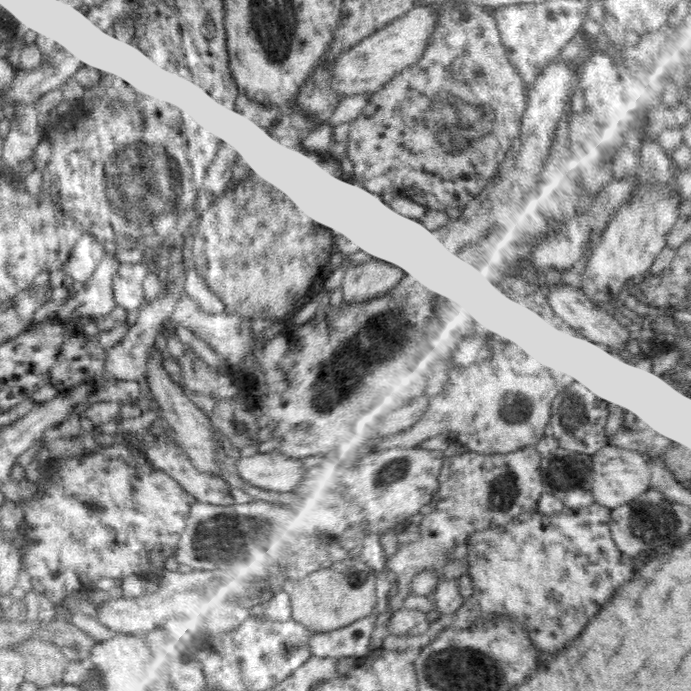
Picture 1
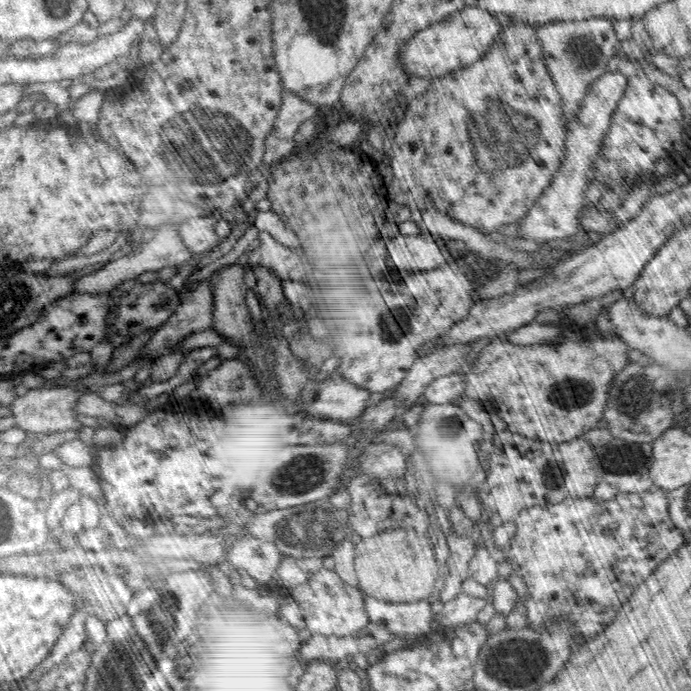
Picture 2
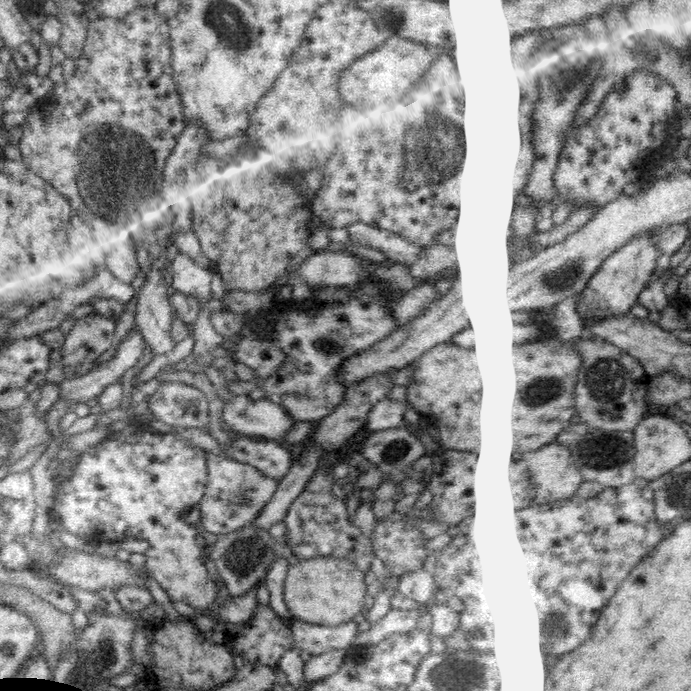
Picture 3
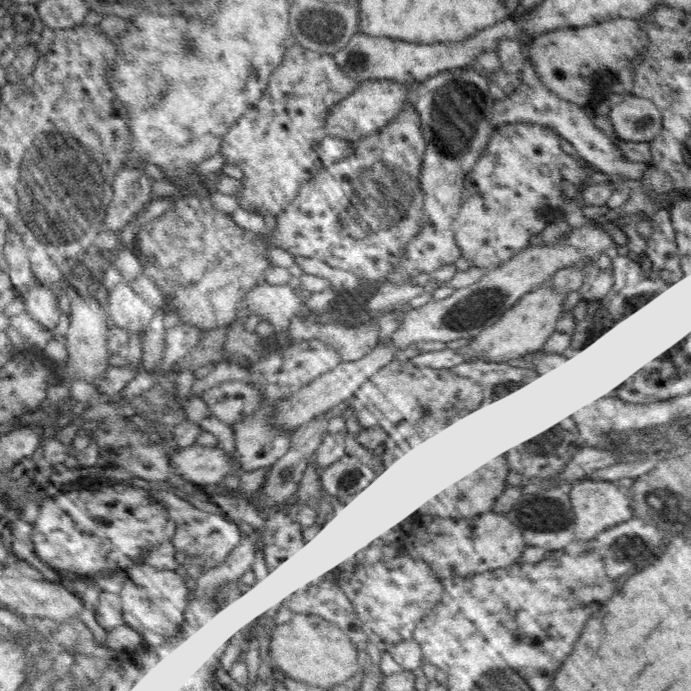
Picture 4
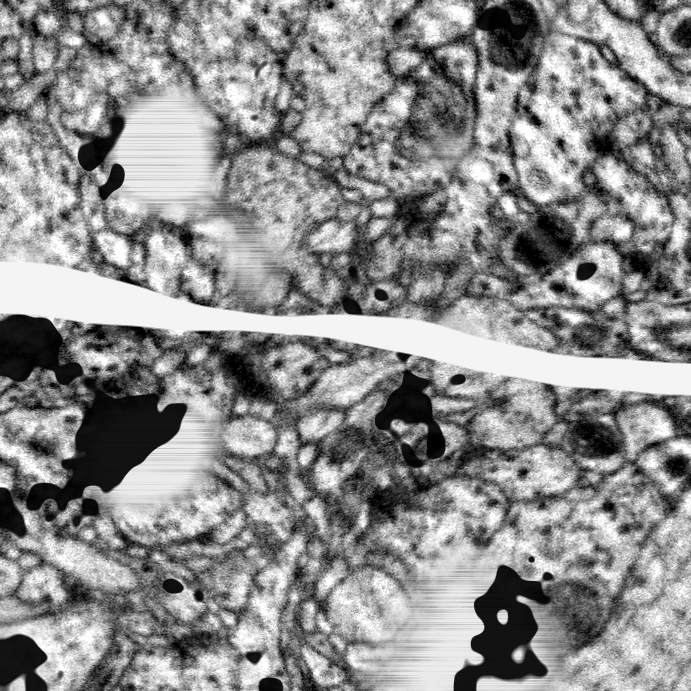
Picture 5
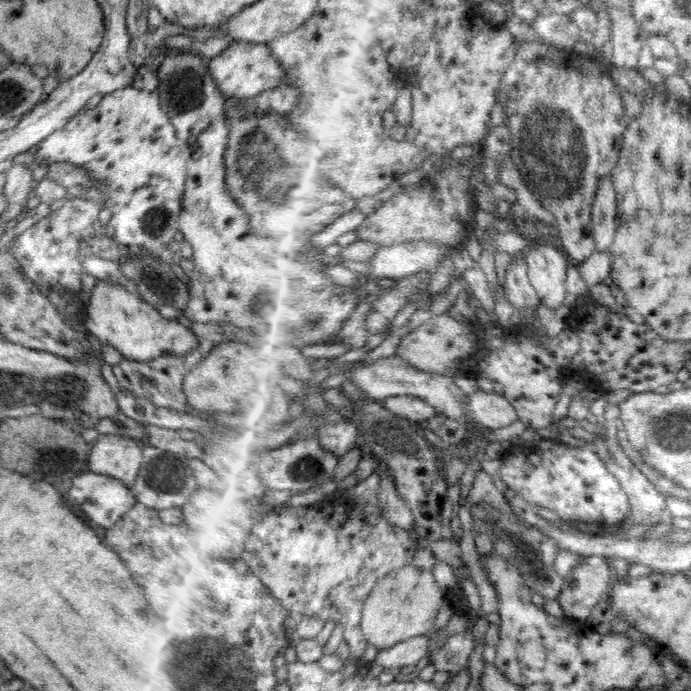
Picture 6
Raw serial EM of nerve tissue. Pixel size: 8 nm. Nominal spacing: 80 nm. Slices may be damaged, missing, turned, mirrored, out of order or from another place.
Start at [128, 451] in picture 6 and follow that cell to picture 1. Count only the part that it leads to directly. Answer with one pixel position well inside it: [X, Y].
[618, 477]

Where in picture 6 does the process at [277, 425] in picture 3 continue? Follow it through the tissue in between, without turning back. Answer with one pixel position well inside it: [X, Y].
[490, 410]

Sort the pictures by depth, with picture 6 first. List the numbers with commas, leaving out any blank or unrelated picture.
6, 5, 4, 3, 2, 1

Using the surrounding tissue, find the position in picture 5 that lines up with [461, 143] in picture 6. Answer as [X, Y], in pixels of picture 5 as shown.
[230, 131]

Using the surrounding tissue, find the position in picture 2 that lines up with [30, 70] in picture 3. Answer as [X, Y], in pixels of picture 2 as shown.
[121, 40]

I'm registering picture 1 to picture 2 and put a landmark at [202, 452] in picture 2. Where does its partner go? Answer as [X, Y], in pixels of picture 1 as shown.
[133, 502]

